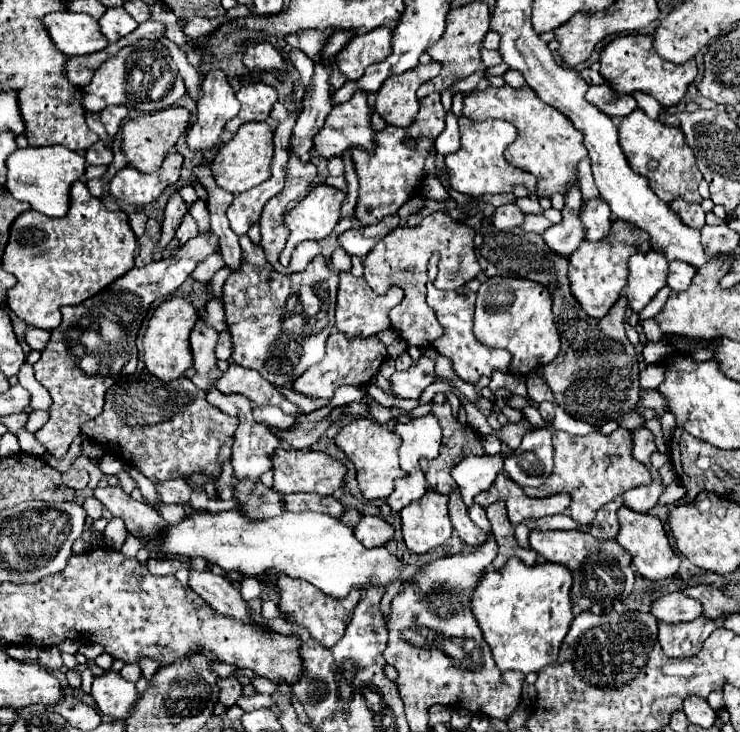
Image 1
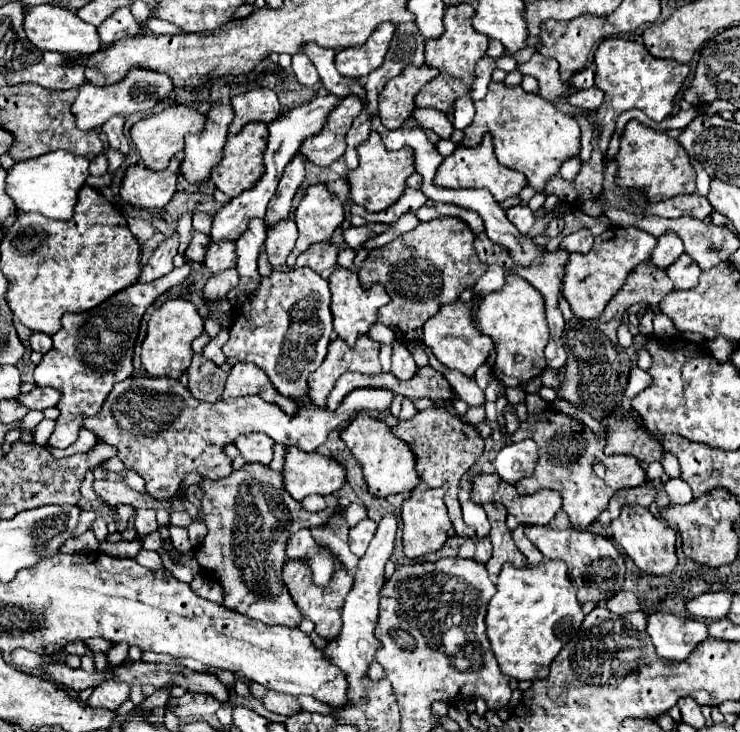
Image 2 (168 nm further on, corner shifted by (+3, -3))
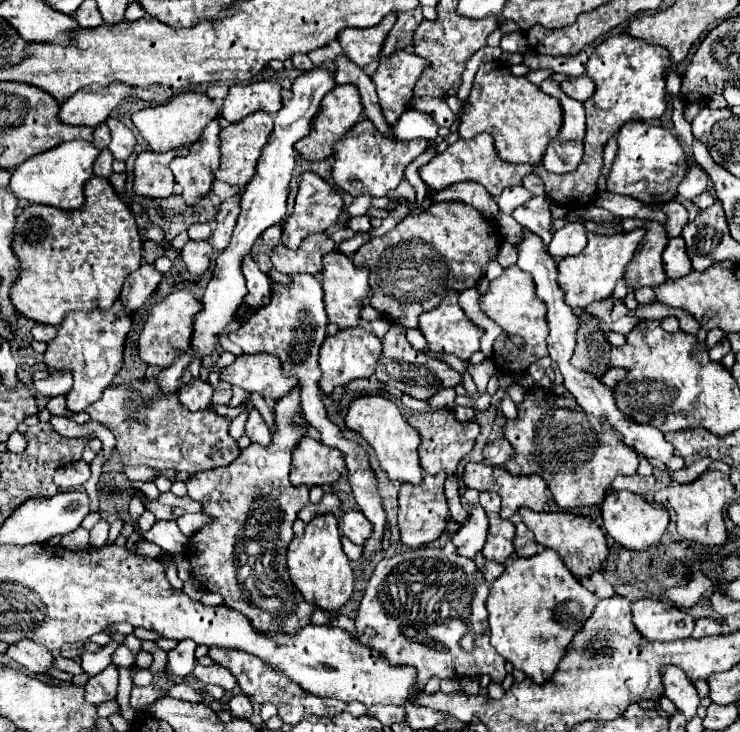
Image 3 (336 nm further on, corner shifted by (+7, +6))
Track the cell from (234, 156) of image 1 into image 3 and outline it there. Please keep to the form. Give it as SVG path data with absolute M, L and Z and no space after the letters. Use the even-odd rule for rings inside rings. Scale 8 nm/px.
M256 113L248 115L248 119L242 119L242 123L234 123L220 131L220 167L216 169L214 177L220 181L226 181L234 187L244 187L248 179L252 179L256 171L256 159L260 157L260 151L264 143L268 141L268 135L272 133L272 115L268 113Z

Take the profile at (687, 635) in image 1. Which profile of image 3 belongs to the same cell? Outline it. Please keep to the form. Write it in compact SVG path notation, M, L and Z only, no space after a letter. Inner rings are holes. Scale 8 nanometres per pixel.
M640 599L632 603L632 623L648 641L674 641L690 637L696 619L666 601Z

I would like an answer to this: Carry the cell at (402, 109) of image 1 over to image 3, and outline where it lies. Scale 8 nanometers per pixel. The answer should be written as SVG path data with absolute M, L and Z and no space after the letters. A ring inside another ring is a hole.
M396 51L390 57L380 59L372 81L376 85L388 125L394 125L398 117L408 109L412 89L428 65L430 63L426 59L410 51Z

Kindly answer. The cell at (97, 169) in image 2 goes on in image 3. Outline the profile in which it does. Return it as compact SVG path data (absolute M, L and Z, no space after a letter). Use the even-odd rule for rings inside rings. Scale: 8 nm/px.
M104 149L104 151L98 155L96 163L94 163L94 175L108 179L108 177L114 173L114 171L112 171L112 161L114 161L112 153L110 153L108 149Z

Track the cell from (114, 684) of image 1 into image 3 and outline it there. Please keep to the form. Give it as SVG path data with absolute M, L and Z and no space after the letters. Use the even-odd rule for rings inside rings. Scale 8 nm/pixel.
M114 663L108 665L102 673L90 677L88 683L84 685L84 689L86 689L86 699L92 705L100 705L100 703L116 699L116 693L118 693L118 667Z

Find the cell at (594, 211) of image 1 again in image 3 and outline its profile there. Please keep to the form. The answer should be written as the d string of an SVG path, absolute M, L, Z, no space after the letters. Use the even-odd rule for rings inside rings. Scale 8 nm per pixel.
M568 223L568 227L562 227L554 233L552 243L548 245L548 251L552 257L562 259L568 255L576 255L586 245L586 229L582 223Z

